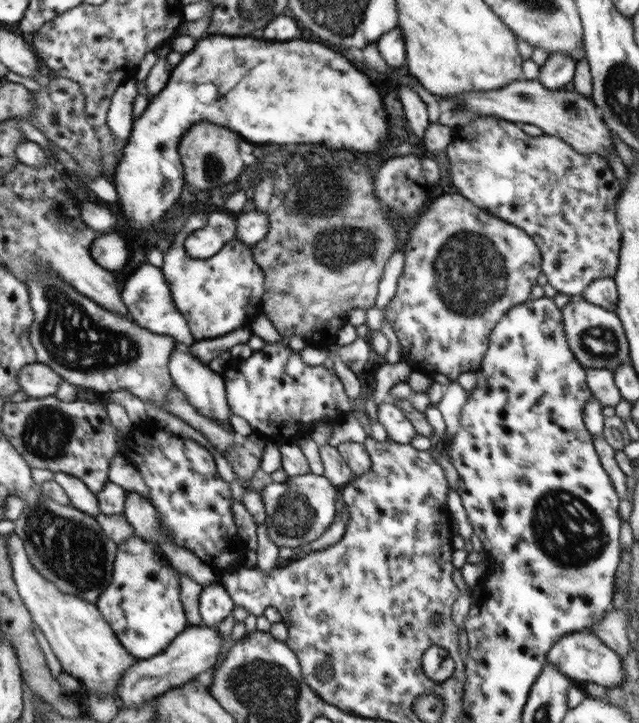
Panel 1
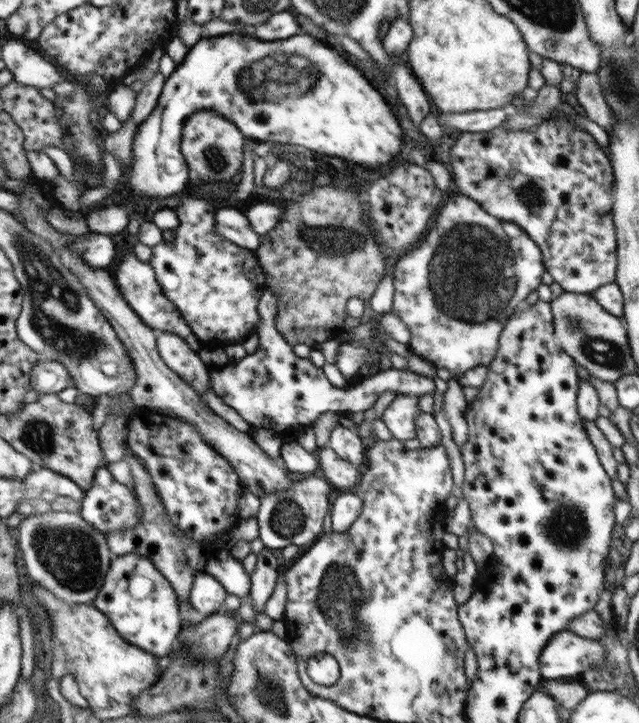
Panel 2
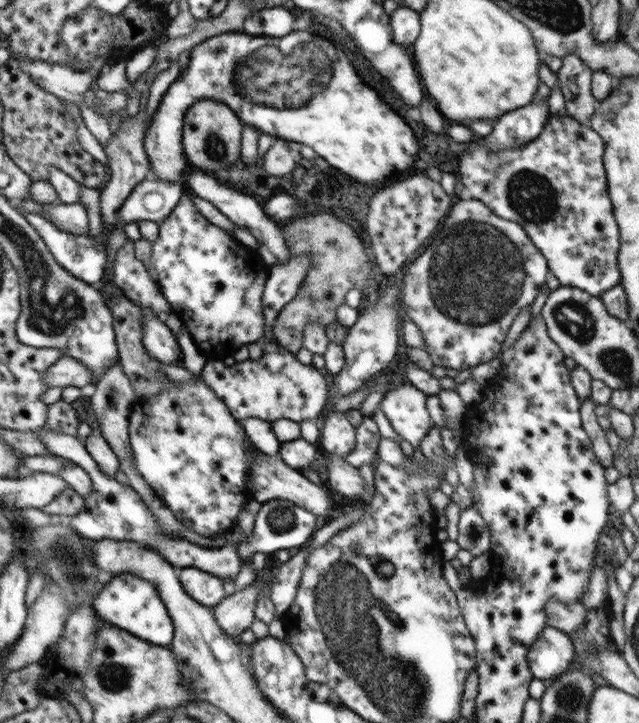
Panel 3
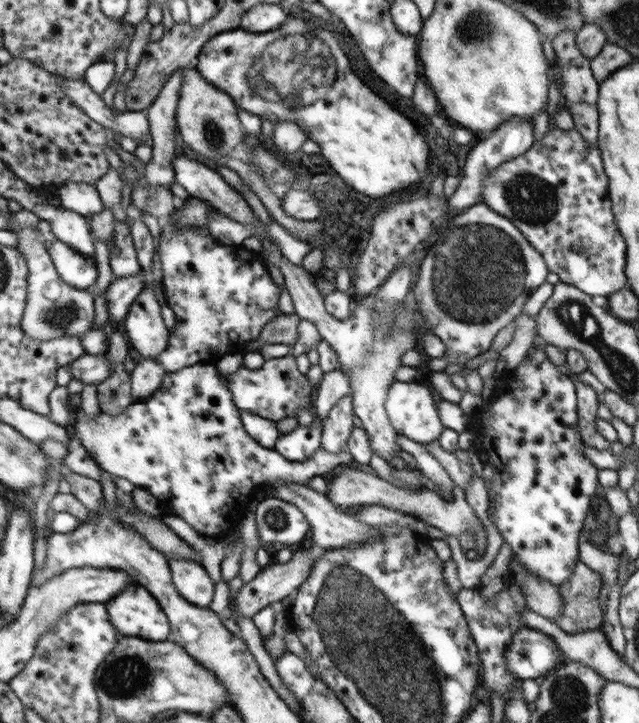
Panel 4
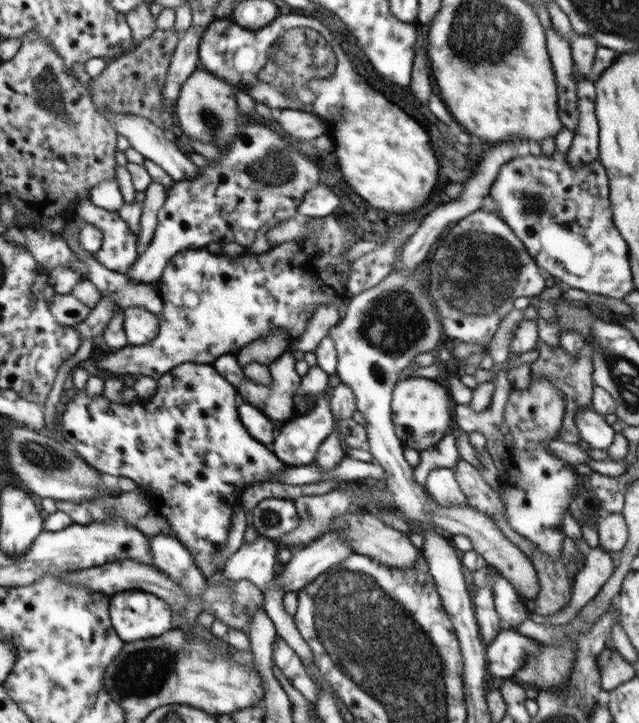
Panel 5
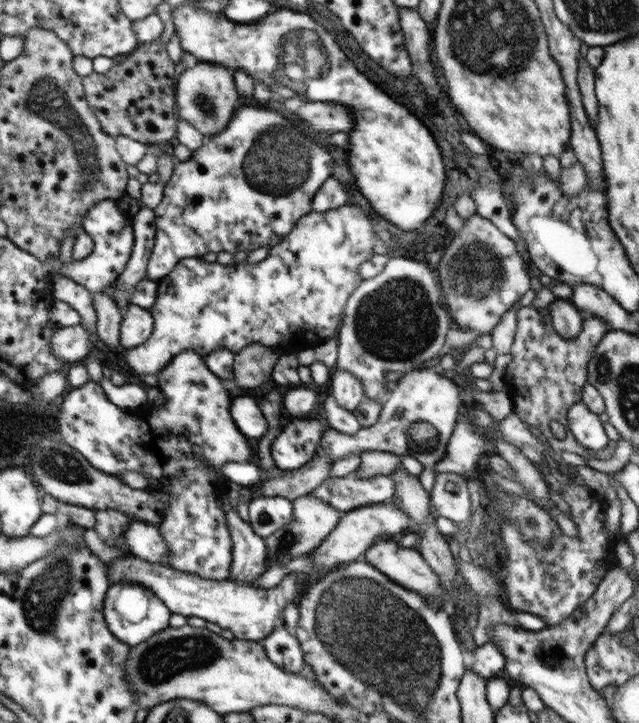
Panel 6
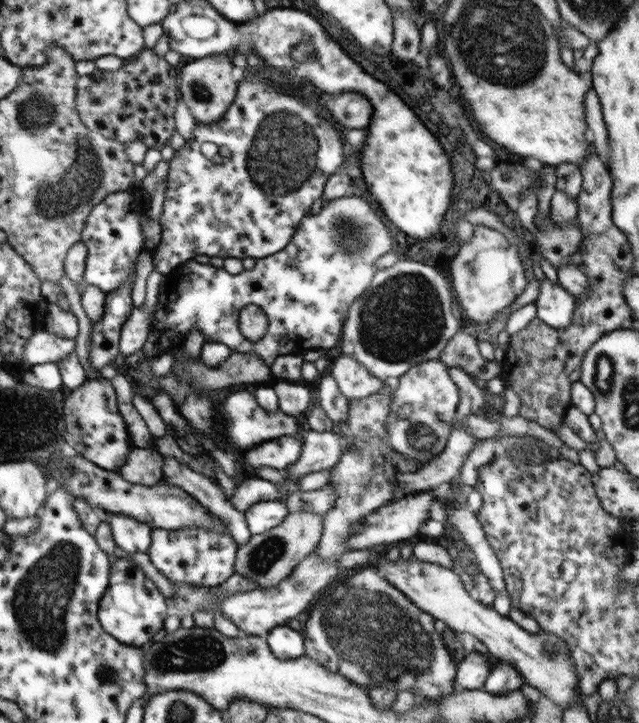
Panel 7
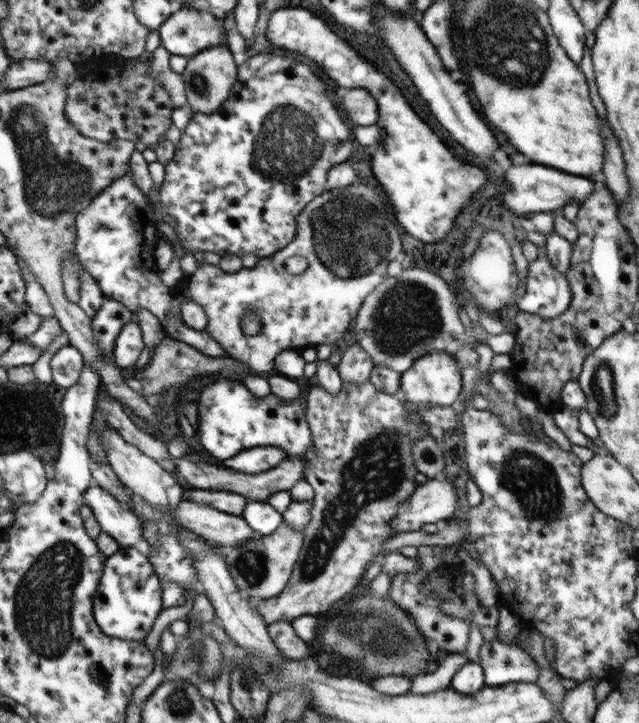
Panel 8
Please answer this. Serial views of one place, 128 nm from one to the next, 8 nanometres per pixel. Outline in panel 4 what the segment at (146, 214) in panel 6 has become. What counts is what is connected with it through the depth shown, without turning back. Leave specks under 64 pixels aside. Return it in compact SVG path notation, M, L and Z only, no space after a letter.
M192 59L186 66L177 68L148 108L149 132L153 139L152 160L146 165L146 172L143 174L148 185L172 185L174 183L175 173L172 170L172 159L175 157L174 147L178 130L175 114L178 108L184 69L195 68L196 63L197 59Z

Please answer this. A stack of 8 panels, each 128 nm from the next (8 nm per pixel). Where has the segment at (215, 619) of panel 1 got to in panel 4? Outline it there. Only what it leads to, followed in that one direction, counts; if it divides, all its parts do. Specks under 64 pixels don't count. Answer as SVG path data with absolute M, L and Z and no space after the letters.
M168 556L175 587L184 598L199 607L208 607L214 596L215 582L203 565L179 556Z

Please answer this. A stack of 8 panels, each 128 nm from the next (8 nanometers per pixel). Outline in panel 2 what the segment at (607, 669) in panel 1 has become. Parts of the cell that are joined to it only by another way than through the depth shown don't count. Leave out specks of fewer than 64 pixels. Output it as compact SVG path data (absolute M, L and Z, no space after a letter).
M568 630L551 635L551 640L540 652L540 670L544 679L579 680L591 666L601 666L605 662L606 650L596 639L585 639Z

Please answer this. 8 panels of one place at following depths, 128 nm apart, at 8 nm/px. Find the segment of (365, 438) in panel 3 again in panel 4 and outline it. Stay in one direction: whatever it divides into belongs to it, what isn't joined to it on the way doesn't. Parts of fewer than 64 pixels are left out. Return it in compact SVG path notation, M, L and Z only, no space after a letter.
M199 363L166 374L152 396L130 404L122 415L110 416L99 412L98 417L88 419L81 411L77 418L73 425L75 437L80 439L96 464L100 464L112 477L125 478L137 487L149 490L160 504L170 507L173 516L188 522L202 536L218 536L230 530L230 526L220 524L232 524L234 514L244 510L252 488L266 480L269 484L283 480L308 485L314 476L321 476L335 466L354 462L348 450L332 454L318 448L306 462L297 463L286 460L275 449L264 448L244 429L242 412L236 407L235 398L214 365Z

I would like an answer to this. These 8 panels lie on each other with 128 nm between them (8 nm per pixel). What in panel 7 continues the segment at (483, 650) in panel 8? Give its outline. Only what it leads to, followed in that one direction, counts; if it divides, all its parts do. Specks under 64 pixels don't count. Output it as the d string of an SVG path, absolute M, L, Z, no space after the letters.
M492 659L490 674L483 684L484 691L490 694L508 694L525 684L524 677L509 662Z

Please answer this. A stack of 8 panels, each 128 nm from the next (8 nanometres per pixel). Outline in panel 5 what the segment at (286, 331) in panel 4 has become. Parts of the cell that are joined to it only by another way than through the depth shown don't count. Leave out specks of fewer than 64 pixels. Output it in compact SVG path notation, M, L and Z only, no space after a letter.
M274 329L271 335L248 343L236 353L236 358L242 370L252 362L269 367L282 353L288 352L289 344L288 333L284 329Z

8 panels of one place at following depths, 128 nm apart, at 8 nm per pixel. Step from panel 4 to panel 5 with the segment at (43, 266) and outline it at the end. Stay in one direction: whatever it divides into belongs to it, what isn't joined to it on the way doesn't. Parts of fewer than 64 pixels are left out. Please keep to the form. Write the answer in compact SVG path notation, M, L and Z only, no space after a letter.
M70 293L65 295L55 294L55 296L48 298L48 301L55 321L64 327L75 327L84 322L91 311L89 306L86 306Z

